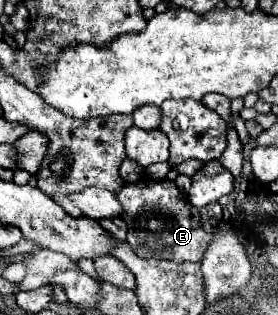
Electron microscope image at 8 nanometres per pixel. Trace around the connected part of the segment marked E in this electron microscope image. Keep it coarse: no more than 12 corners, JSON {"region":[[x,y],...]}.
{"region":[[170,179],[124,185],[138,257],[202,261],[222,219]]}

